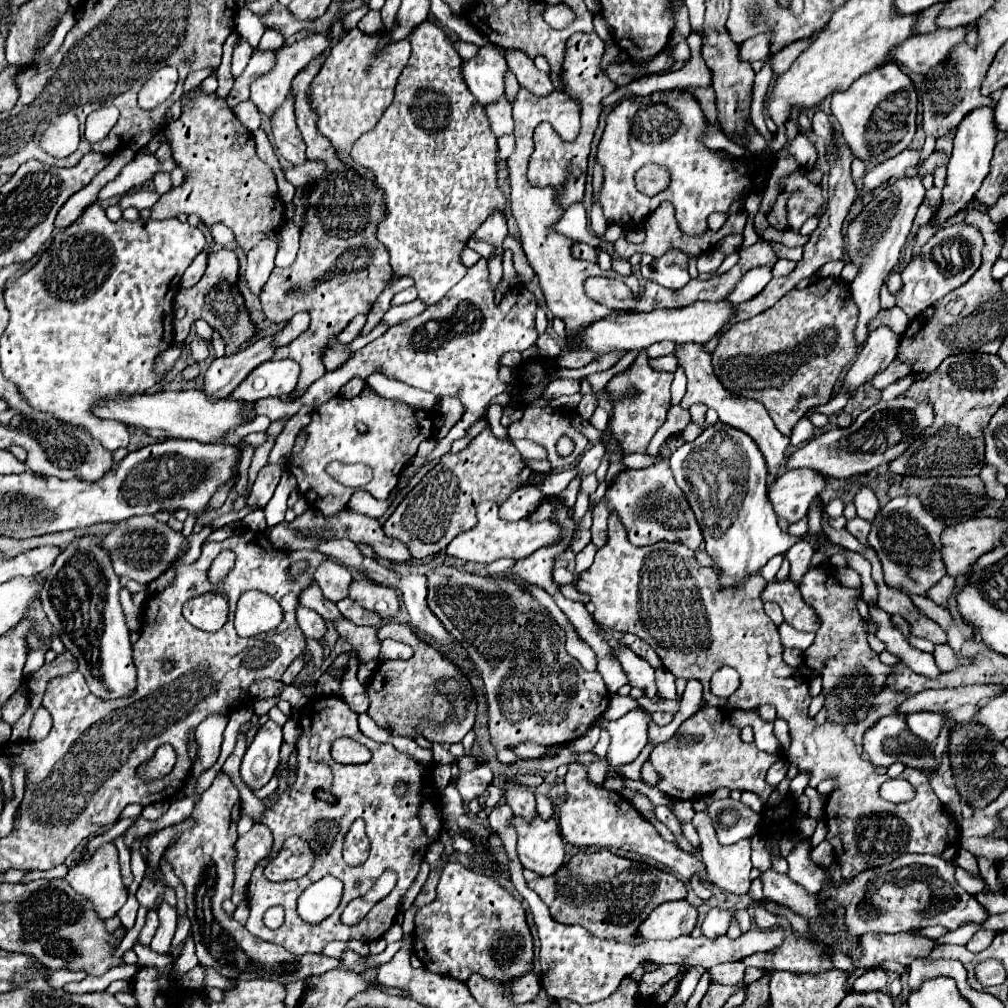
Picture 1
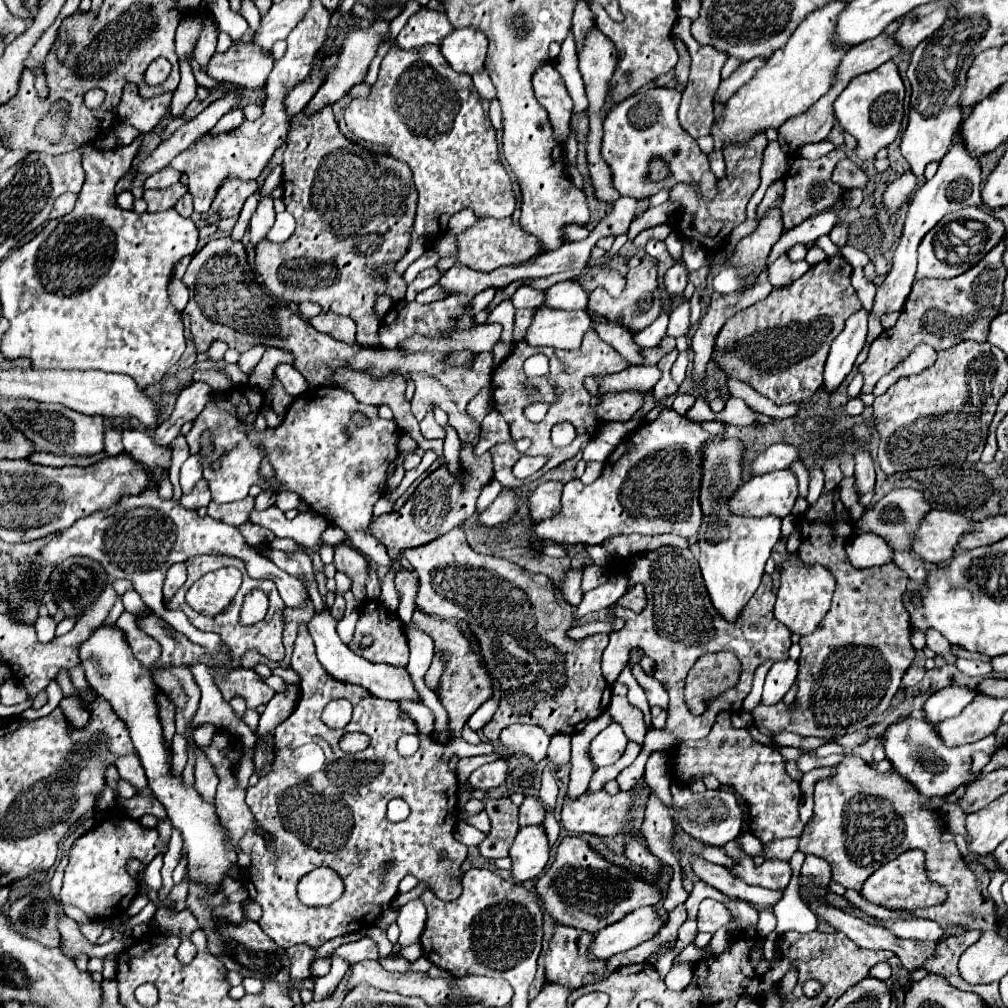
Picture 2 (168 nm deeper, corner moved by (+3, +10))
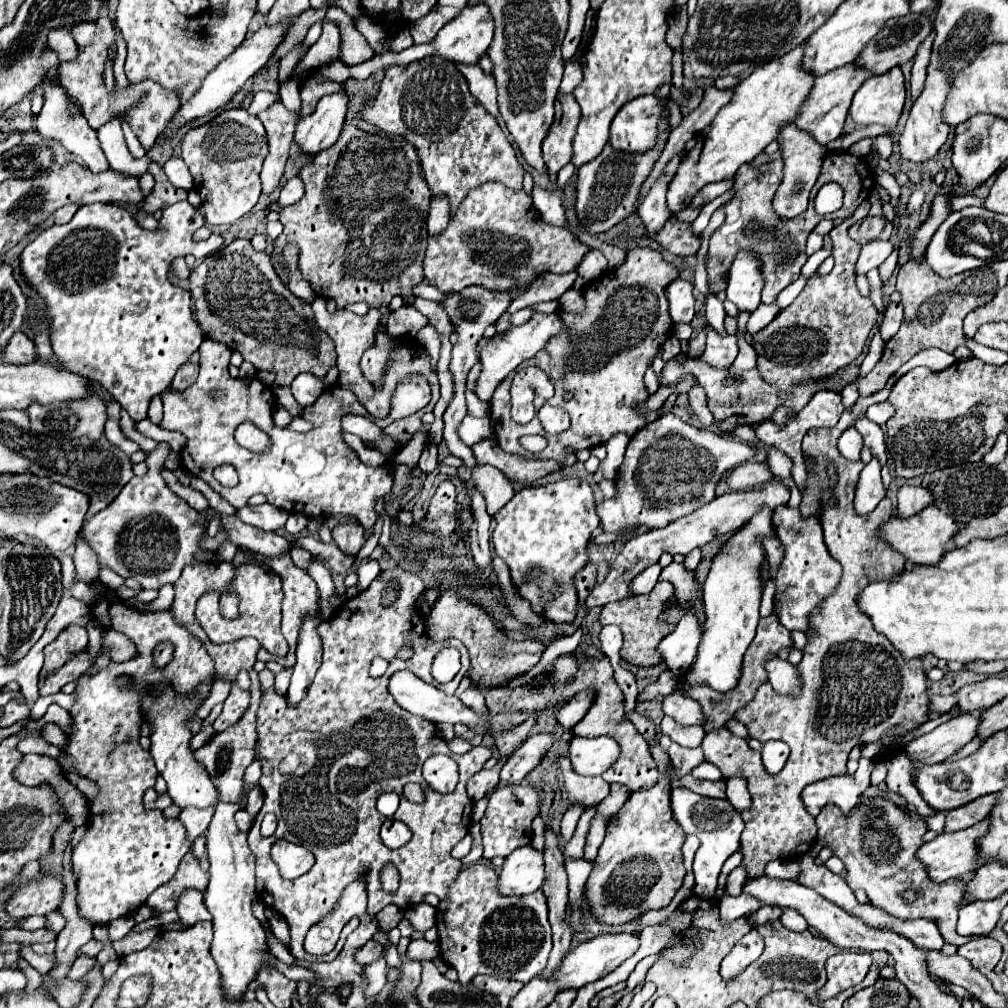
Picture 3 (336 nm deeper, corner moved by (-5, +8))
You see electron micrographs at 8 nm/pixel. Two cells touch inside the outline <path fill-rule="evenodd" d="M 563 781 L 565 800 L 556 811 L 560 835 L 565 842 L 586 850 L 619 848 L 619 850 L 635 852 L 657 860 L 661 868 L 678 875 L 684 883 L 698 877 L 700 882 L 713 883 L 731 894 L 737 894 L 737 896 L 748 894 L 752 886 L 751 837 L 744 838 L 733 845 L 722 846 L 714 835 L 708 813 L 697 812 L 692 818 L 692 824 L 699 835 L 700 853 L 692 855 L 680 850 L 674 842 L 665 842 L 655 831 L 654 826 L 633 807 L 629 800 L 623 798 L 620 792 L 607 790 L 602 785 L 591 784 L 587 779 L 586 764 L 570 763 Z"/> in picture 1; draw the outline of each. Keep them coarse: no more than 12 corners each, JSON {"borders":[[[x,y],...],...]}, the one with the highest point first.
{"borders":[[[570,763],[556,811],[565,842],[657,860],[712,883],[699,855],[665,842],[620,792]],[[706,811],[692,824],[712,883],[748,894],[751,837],[722,846]]]}

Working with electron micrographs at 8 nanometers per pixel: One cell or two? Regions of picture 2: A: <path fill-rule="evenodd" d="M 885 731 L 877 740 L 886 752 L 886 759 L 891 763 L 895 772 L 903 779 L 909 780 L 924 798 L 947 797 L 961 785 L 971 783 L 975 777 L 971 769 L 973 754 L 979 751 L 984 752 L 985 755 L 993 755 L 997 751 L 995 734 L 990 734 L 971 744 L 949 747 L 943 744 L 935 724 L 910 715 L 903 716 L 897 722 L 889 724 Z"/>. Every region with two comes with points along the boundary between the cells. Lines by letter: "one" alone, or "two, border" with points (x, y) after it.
A: one

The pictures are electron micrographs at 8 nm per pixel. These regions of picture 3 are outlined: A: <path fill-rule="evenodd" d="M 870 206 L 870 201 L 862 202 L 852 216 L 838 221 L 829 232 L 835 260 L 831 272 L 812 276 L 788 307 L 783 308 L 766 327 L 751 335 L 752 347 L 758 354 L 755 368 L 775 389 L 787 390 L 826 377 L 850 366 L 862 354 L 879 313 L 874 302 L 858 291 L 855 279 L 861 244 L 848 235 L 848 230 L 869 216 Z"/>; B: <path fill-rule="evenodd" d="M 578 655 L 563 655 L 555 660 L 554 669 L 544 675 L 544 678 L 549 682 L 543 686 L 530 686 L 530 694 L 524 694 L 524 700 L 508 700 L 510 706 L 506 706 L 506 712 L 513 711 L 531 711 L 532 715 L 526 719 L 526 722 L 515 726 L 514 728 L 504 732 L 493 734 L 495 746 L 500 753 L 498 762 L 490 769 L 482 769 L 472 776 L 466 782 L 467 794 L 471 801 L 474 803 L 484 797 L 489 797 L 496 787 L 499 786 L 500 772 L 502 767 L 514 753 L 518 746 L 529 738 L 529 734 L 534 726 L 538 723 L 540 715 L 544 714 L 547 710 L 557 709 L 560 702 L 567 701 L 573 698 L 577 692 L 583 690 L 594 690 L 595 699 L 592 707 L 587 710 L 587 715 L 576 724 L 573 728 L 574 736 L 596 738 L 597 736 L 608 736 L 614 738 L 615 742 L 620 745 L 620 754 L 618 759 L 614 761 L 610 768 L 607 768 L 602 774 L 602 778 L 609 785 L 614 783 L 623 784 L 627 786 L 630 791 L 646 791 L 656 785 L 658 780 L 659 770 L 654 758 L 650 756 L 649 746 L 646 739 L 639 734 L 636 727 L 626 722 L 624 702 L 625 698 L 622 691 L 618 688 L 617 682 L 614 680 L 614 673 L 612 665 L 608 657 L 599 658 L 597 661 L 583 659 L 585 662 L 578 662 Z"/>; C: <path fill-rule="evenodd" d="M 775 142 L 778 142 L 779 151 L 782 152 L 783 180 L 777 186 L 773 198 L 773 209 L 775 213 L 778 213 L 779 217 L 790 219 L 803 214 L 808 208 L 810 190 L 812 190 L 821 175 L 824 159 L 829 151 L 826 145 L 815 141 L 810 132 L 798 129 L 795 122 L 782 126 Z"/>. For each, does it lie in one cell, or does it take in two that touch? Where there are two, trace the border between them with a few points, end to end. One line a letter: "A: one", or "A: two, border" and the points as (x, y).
A: one
B: one
C: one

